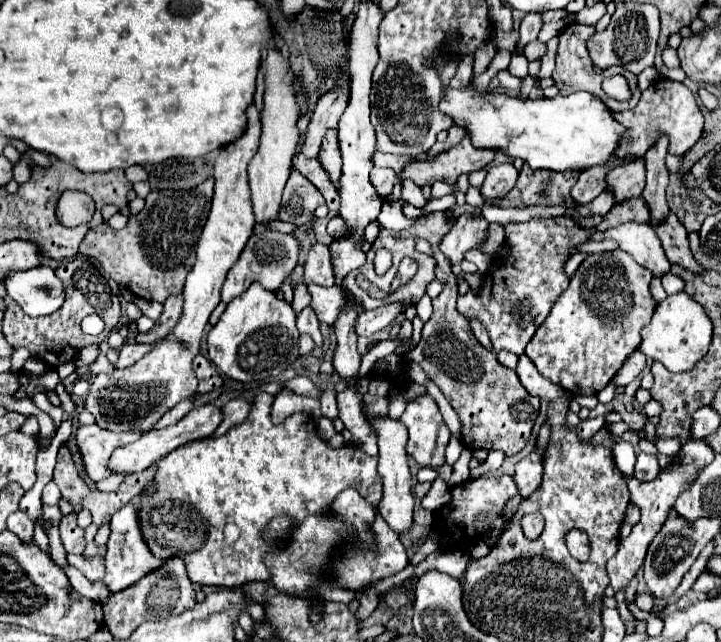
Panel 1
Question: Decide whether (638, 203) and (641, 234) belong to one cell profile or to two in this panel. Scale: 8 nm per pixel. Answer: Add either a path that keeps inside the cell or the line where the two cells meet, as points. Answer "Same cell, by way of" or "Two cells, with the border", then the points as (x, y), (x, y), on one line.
Two cells, with the border (594, 231), (608, 231), (609, 229), (616, 228), (619, 225), (622, 225), (624, 222), (629, 221), (636, 221), (637, 223), (648, 224)

